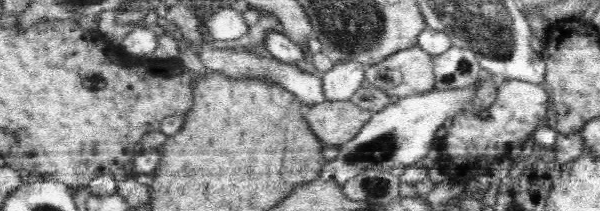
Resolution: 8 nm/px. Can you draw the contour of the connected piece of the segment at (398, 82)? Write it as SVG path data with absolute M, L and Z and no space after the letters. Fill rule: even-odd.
M418 45L397 51L375 65L364 66L364 74L371 86L399 98L427 93L436 82L432 55Z

